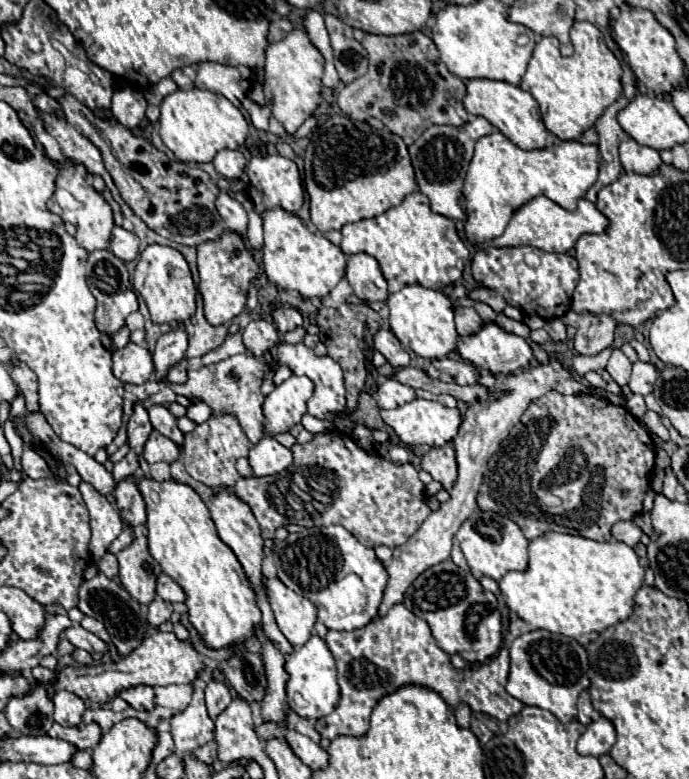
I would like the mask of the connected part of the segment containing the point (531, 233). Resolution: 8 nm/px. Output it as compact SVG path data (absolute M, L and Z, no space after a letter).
M537 196L515 212L505 234L495 238L491 244L493 246L535 246L545 252L569 252L575 246L579 236L601 234L607 230L607 226L609 226L609 220L597 210L593 202L587 202L585 198L579 200L577 210L569 212L559 204L555 204L553 200L549 200L547 196Z

